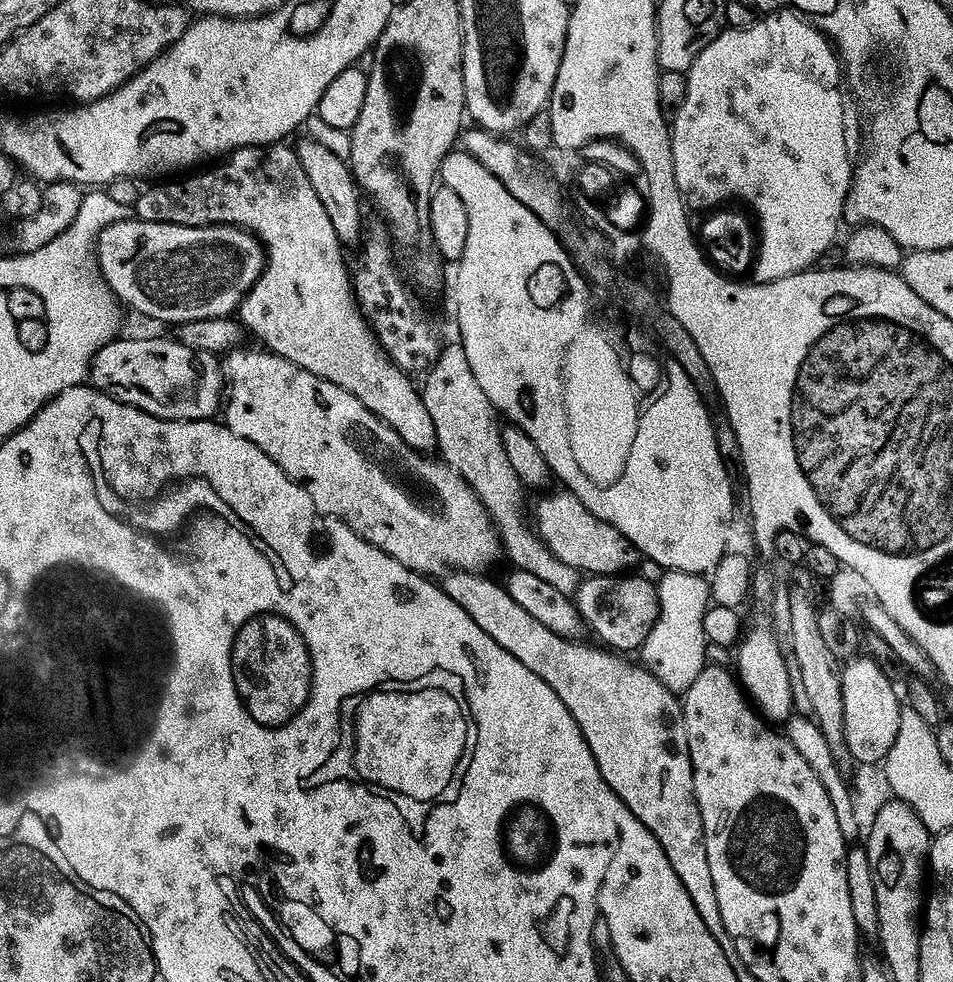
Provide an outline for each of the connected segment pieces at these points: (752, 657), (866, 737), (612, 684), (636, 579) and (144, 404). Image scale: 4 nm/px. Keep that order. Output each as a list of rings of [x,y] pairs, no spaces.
[[[754,624],[745,629],[736,646],[734,664],[738,666],[736,674],[739,683],[751,698],[756,710],[770,722],[787,721],[794,710],[794,680],[788,674],[788,666],[780,654],[778,640],[768,625]]]
[[[867,654],[857,655],[843,665],[841,671],[842,707],[845,714],[845,744],[851,759],[857,765],[877,764],[887,760],[894,738],[898,738],[900,709],[897,689],[886,678],[886,674]]]
[[[466,570],[447,571],[441,579],[440,585],[445,594],[457,602],[502,650],[514,654],[526,670],[534,670],[558,698],[570,710],[574,722],[582,730],[586,742],[590,746],[590,754],[594,754],[594,762],[598,762],[598,770],[602,778],[626,802],[630,814],[658,838],[666,858],[670,858],[670,866],[674,866],[674,874],[686,886],[686,894],[690,894],[690,902],[694,902],[694,910],[698,910],[698,915],[702,922],[718,938],[718,944],[722,947],[723,953],[727,956],[735,957],[736,951],[726,928],[722,923],[722,913],[718,910],[718,894],[714,894],[714,878],[710,878],[710,862],[706,858],[706,842],[704,841],[704,831],[702,830],[702,814],[698,810],[698,802],[694,794],[694,778],[692,777],[692,763],[688,753],[688,743],[686,742],[686,730],[684,729],[684,709],[677,693],[671,692],[666,685],[654,676],[648,668],[639,663],[627,664],[627,659],[613,654],[608,650],[601,650],[599,647],[591,648],[585,642],[573,642],[566,637],[559,637],[553,631],[542,626],[540,622],[528,614],[526,610],[518,606],[507,592],[505,585],[492,580],[487,580],[483,573],[468,572]]]
[[[636,575],[588,576],[581,579],[574,593],[576,608],[587,631],[593,632],[601,640],[599,641],[601,645],[620,654],[635,653],[639,650],[643,640],[650,634],[651,628],[660,617],[657,585],[644,576]]]
[[[164,336],[124,339],[113,340],[93,360],[91,387],[164,420],[211,420],[221,411],[226,381],[221,361],[213,353],[190,350]]]

